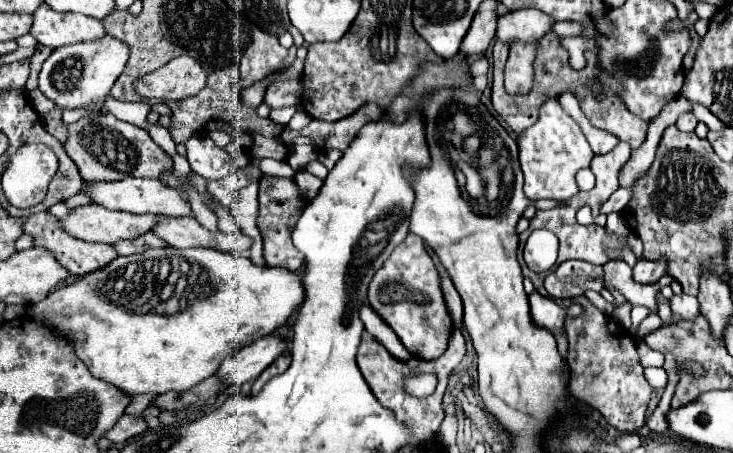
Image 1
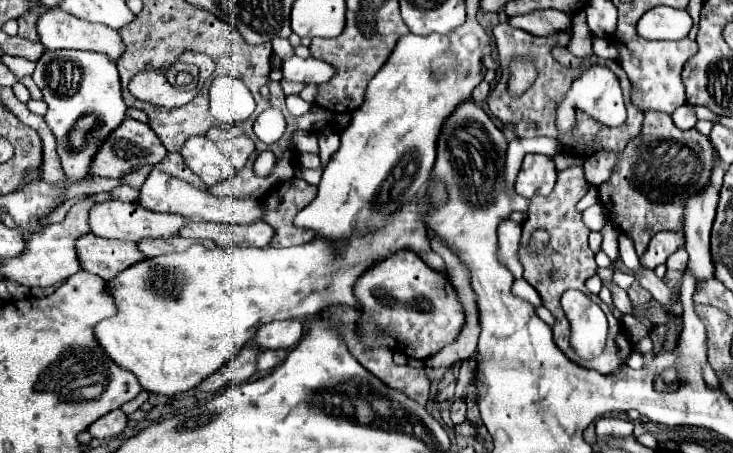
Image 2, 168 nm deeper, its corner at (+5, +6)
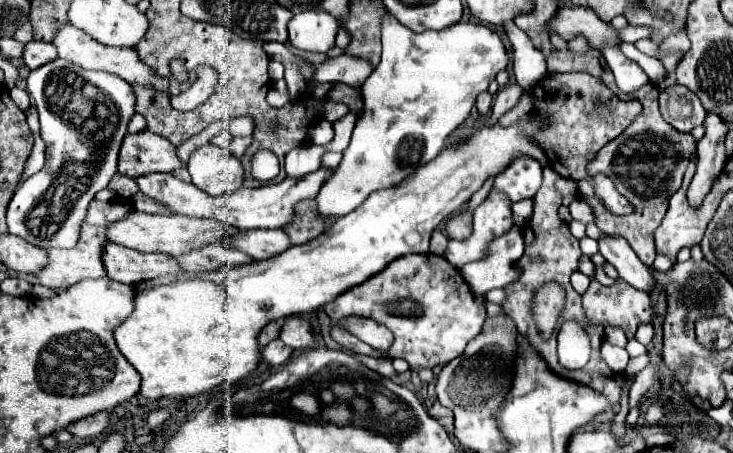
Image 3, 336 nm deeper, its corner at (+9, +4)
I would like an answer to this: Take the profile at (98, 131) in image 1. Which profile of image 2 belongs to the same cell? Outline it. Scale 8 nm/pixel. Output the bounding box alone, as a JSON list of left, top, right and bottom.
[92,118,166,178]

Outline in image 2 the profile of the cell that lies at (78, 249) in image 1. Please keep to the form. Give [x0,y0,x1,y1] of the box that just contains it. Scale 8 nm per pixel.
[76,234,146,282]

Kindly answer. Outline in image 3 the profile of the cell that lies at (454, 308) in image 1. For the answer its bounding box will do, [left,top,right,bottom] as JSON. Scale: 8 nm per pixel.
[114,114,548,400]

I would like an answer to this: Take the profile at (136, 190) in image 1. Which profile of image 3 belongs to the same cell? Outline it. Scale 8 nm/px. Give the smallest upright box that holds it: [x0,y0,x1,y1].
[136,168,332,232]

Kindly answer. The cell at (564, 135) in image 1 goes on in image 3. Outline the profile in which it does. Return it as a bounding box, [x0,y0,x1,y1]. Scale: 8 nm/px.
[494,156,543,202]

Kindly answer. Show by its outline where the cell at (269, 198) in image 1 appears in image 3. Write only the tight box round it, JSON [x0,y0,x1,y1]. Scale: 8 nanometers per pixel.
[284,200,326,244]

